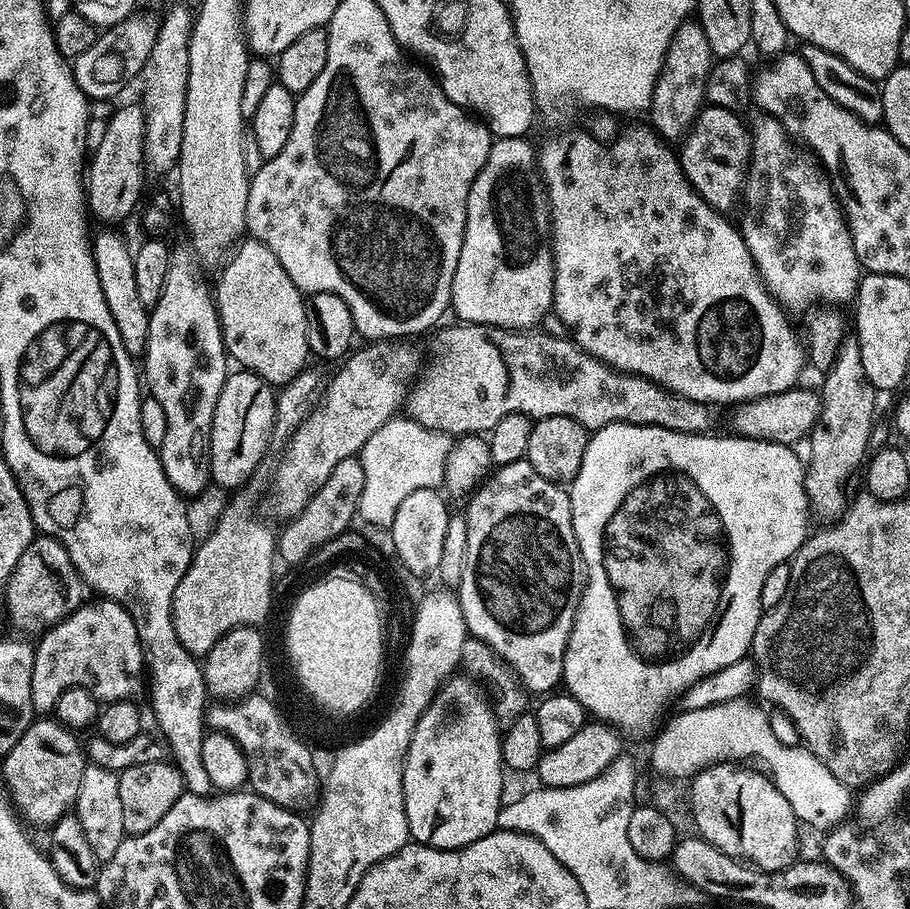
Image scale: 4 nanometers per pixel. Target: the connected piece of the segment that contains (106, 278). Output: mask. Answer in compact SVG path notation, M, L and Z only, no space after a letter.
M100 230L104 232L95 233L92 242L92 253L94 262L98 266L98 282L102 282L102 294L106 294L106 306L110 306L110 318L114 318L114 326L118 326L118 334L122 337L122 346L126 346L126 354L133 358L143 357L146 350L146 342L150 334L150 318L148 317L150 308L142 302L142 297L138 295L138 285L134 283L134 262L132 261L134 252L128 244L119 236L116 230Z

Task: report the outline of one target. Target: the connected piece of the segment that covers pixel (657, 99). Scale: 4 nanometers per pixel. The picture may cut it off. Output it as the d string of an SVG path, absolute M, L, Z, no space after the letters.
M677 34L666 50L666 58L662 62L662 70L658 74L658 82L654 86L650 109L652 127L659 136L663 136L669 142L683 141L693 122L696 121L700 109L705 107L704 91L714 63L710 42L706 42L703 34L684 35Z

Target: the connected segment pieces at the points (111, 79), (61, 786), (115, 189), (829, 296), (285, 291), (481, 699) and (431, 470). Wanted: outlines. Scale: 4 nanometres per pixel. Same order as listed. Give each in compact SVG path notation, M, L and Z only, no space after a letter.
M133 14L128 19L113 24L112 27L103 29L96 37L96 44L86 50L86 54L77 56L74 61L74 75L78 86L84 91L84 95L93 101L104 100L107 96L116 96L132 79L139 77L144 71L146 58L150 58L150 50L154 50L156 41L157 17L144 16L139 20L139 15Z
M36 718L2 757L7 799L29 825L51 826L73 811L86 767L84 749L76 736L73 729L64 727L55 718Z
M139 103L128 104L120 108L108 120L104 133L100 136L100 145L96 153L91 153L90 163L86 168L86 199L89 213L101 220L104 226L120 226L124 219L137 211L141 203L140 191L144 188L144 176L146 177L146 165L144 162L144 109Z
M769 115L760 119L764 120L750 124L751 155L742 187L744 217L738 220L738 227L750 250L750 258L756 264L756 273L761 283L788 314L804 314L817 306L841 306L847 300L848 303L855 301L856 291L860 289L862 269L858 254L854 254L854 242L848 221L844 219L844 209L836 199L828 173L811 151L797 143L784 129L781 120L775 120Z
M254 239L243 241L238 252L225 263L222 278L216 285L214 299L223 330L224 347L229 357L243 369L258 374L273 386L283 386L299 376L309 359L308 339L306 338L306 300L300 288L294 286L286 270L275 257L274 252L264 243Z
M456 674L445 680L422 718L418 718L418 726L410 738L404 759L402 794L408 834L415 843L431 848L465 848L478 842L478 838L486 838L497 831L498 812L505 799L506 777L501 739L501 729L496 726L492 705L486 699L481 685L464 674Z
M407 418L387 420L378 430L374 430L364 449L358 453L362 471L366 473L359 519L365 524L390 526L394 522L398 506L410 494L423 488L439 489L444 483L446 458L452 446L453 441L444 433L430 430Z

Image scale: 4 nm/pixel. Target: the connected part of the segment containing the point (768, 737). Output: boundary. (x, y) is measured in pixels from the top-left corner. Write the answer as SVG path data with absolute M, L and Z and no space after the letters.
M745 698L706 706L703 710L677 711L677 716L673 715L651 741L653 770L660 778L684 782L716 764L743 761L740 759L744 752L757 752L764 759L767 775L771 776L778 790L782 790L786 802L790 802L790 810L794 810L801 825L809 824L820 834L841 827L847 821L844 819L848 812L850 816L853 809L853 793L845 784L838 782L826 766L822 766L820 759L809 748L799 743L783 744L776 737L767 714L759 708L761 705L751 704L750 701Z

